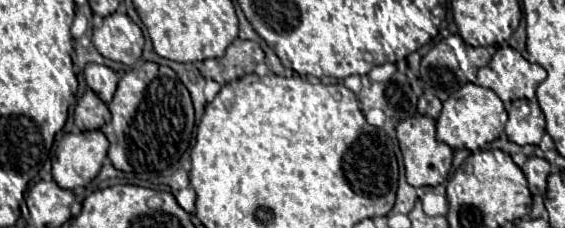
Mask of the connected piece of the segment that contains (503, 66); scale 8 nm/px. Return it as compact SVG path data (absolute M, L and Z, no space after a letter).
M502 45L494 53L492 61L477 72L476 83L492 89L508 109L514 99L524 99L530 93L536 97L536 85L546 79L546 71L526 61L516 49Z

